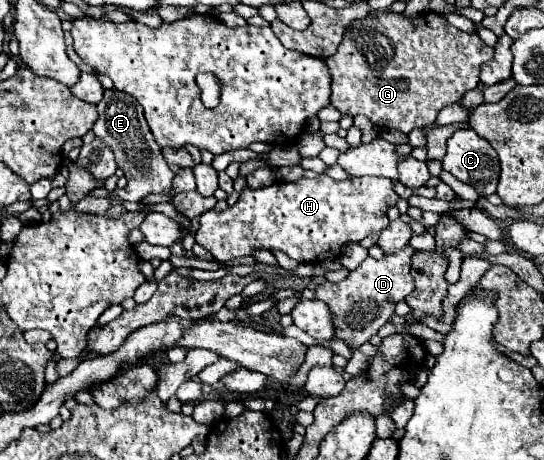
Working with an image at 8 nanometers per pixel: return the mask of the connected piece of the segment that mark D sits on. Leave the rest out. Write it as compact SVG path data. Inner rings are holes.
M405 245L397 253L389 253L383 259L367 257L341 283L321 283L315 289L317 299L327 303L333 315L333 325L335 325L333 339L345 341L351 349L359 349L373 335L377 335L377 331L393 317L397 301L405 299L405 295L413 291L413 281L409 273L413 253L415 249L411 245Z

